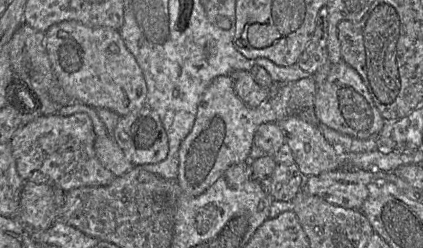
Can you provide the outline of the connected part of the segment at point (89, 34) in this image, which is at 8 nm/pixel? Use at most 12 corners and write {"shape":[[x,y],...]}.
{"shape":[[63,21],[44,37],[72,101],[120,117],[146,106],[119,30]]}

